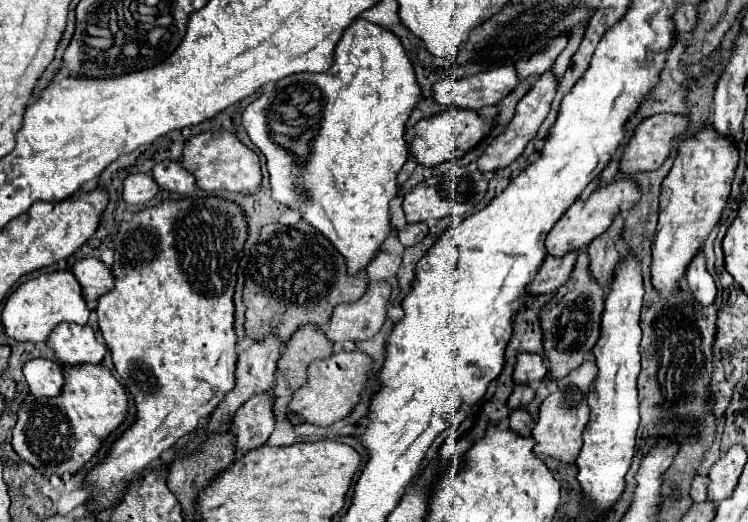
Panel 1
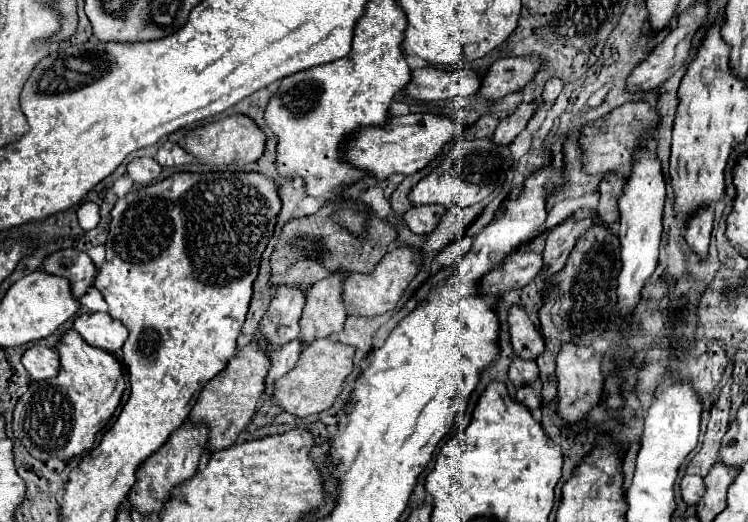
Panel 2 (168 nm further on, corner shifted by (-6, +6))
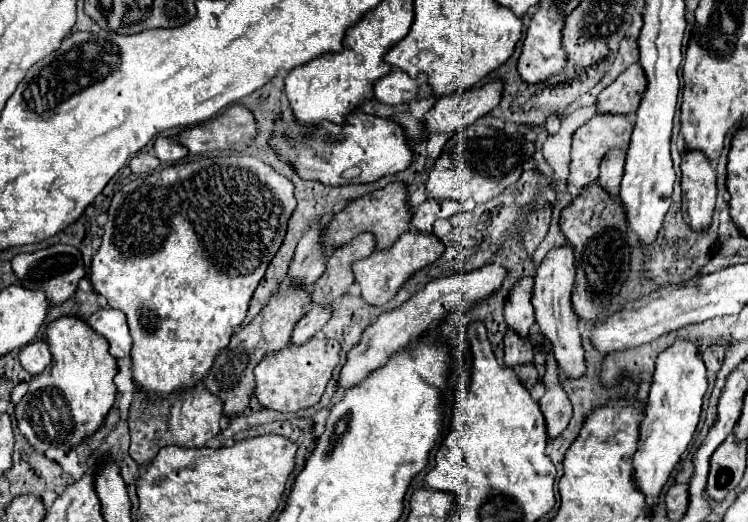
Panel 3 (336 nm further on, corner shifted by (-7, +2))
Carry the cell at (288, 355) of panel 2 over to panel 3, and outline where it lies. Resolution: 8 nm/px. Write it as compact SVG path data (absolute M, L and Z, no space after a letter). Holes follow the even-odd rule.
M310 304L308 310L306 310L306 314L304 314L304 316L298 320L298 324L294 326L290 344L302 346L302 344L306 344L308 340L312 340L312 338L322 330L322 326L330 320L330 314L332 314L332 312L324 312L324 308L316 306L316 304Z

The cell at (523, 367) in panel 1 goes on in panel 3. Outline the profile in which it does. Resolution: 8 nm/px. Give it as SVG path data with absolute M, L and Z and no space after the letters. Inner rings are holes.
M522 278L506 298L506 306L504 306L506 324L520 338L530 338L530 328L534 324L534 308L530 302L532 284L534 284L532 278Z

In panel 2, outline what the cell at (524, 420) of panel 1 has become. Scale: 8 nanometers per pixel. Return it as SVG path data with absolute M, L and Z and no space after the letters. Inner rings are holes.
M523 384L523 388L517 390L515 398L517 398L519 402L523 402L523 404L525 404L527 408L531 408L531 410L541 406L541 396L537 394L537 388L535 388L533 384Z

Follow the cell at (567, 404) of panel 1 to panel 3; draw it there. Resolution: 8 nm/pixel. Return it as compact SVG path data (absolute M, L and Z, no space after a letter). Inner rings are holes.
M566 244L566 246L552 248L536 270L532 304L534 304L534 312L536 312L536 322L542 330L542 334L552 342L558 368L566 374L566 378L578 380L586 374L586 356L584 356L582 336L578 332L578 320L576 320L572 306L570 306L572 286L574 286L574 252L572 252L572 246Z

